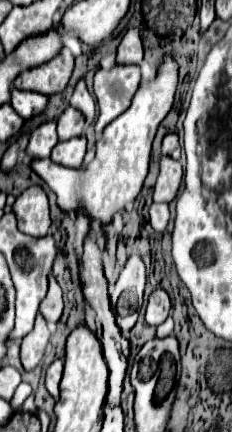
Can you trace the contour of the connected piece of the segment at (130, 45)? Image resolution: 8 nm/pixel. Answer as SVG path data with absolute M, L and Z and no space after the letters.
M131 28L123 36L117 48L117 64L141 64L143 60L143 44L139 38L139 30Z

